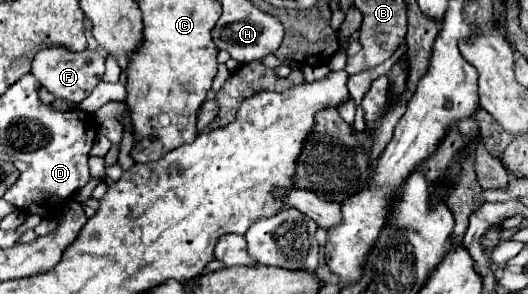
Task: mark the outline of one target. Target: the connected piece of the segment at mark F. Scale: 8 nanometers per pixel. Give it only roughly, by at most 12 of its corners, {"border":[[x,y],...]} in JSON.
{"border":[[47,47],[31,73],[57,99],[79,103],[103,79],[105,57]]}

